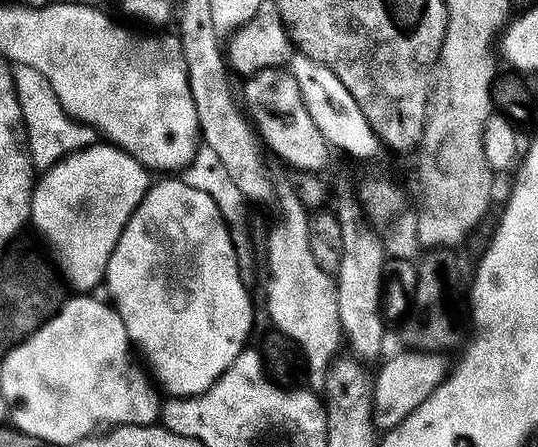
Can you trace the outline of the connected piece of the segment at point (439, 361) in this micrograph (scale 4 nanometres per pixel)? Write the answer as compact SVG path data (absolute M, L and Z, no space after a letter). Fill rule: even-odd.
M400 350L380 368L380 373L371 381L372 423L380 430L397 428L414 409L422 406L426 398L444 381L450 371L443 355L435 352Z

